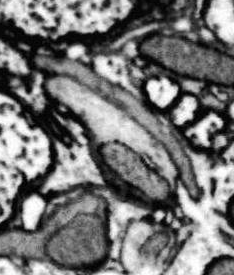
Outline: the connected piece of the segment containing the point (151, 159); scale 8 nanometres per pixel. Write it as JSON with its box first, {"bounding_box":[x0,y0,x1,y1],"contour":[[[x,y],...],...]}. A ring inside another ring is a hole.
{"bounding_box":[44,75,178,189],"contour":[[[48,75],[44,89],[48,93],[48,97],[54,103],[62,103],[66,105],[72,115],[88,129],[88,135],[92,137],[92,149],[96,151],[100,145],[104,143],[122,143],[126,145],[130,151],[134,151],[136,155],[140,155],[140,159],[148,165],[148,169],[152,169],[154,173],[158,173],[162,179],[168,181],[170,189],[174,189],[174,183],[178,179],[178,169],[174,165],[174,161],[170,159],[170,153],[166,151],[166,147],[156,141],[148,129],[144,129],[140,123],[136,123],[122,107],[118,107],[116,103],[108,101],[104,95],[100,95],[98,91],[92,91],[90,87],[78,83],[76,79],[68,77],[68,75]]]}

